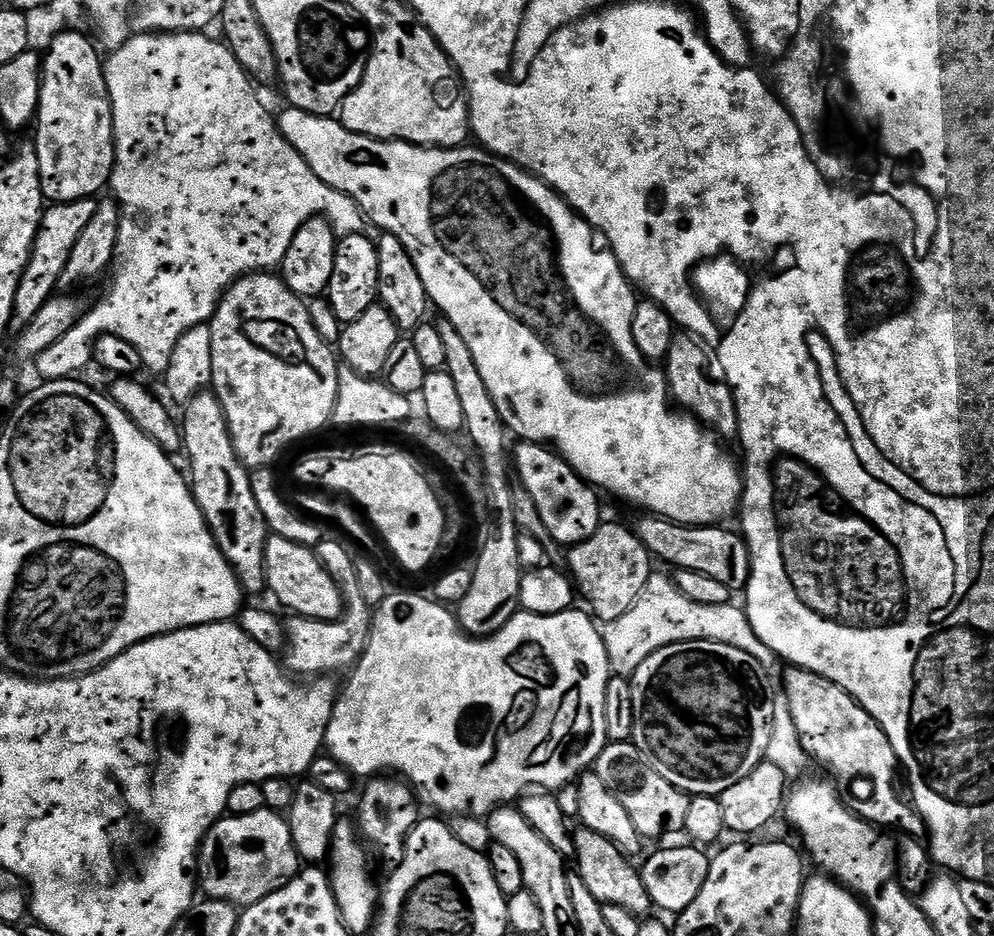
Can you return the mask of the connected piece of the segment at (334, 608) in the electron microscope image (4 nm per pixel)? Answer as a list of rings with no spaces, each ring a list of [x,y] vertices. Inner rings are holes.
[[[275,534],[269,535],[266,546],[266,578],[268,579],[267,591],[273,592],[277,602],[282,607],[289,608],[297,617],[306,620],[338,620],[344,615],[344,596],[334,582],[334,578],[330,578],[330,574],[309,545],[299,544],[298,541]]]

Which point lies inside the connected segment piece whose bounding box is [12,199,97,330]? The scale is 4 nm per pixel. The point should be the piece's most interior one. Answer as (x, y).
(62, 224)

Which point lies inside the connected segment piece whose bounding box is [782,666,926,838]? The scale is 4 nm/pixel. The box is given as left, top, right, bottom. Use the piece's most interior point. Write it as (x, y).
(834, 728)

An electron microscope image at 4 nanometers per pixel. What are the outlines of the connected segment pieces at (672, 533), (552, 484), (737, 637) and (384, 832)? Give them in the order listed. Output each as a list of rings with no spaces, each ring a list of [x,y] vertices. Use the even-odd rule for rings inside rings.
[[[641,515],[641,520],[634,524],[636,536],[647,546],[657,561],[665,560],[673,564],[673,569],[694,570],[722,582],[733,594],[740,594],[748,587],[752,573],[752,563],[748,553],[748,544],[739,531],[727,532],[724,526],[689,526],[676,524],[662,516]]]
[[[520,442],[514,448],[514,472],[520,475],[519,487],[524,488],[534,498],[542,522],[559,544],[571,546],[580,544],[600,529],[600,500],[597,489],[584,477],[578,475],[563,456],[540,442]]]
[[[660,570],[653,571],[646,582],[642,594],[638,594],[638,602],[622,614],[622,618],[614,618],[603,625],[602,635],[606,646],[608,670],[612,676],[632,677],[658,650],[666,646],[674,646],[678,642],[694,642],[709,640],[722,642],[726,646],[738,646],[738,650],[746,650],[750,658],[757,660],[768,673],[775,673],[778,657],[772,653],[770,646],[754,634],[754,626],[750,626],[748,613],[743,607],[735,608],[729,602],[718,606],[702,606],[702,602],[694,602],[694,598],[686,598],[682,590],[678,590],[675,579]]]
[[[381,774],[369,779],[360,796],[360,820],[358,832],[361,837],[385,860],[389,866],[400,863],[404,857],[404,844],[414,830],[414,826],[422,819],[422,808],[416,799],[416,793],[405,781]]]

